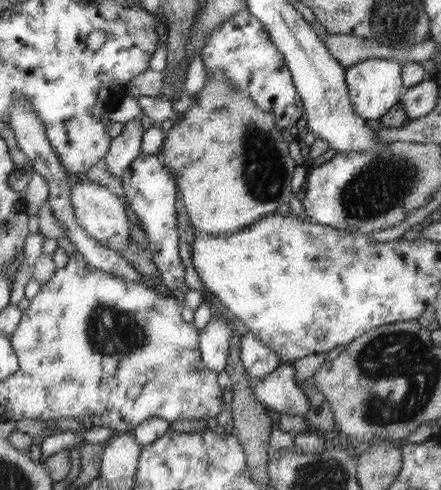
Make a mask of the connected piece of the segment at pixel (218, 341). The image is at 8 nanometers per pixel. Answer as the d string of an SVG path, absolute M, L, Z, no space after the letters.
M212 317L206 329L199 333L198 349L208 369L221 372L227 367L230 336L232 336L230 323L218 317Z

